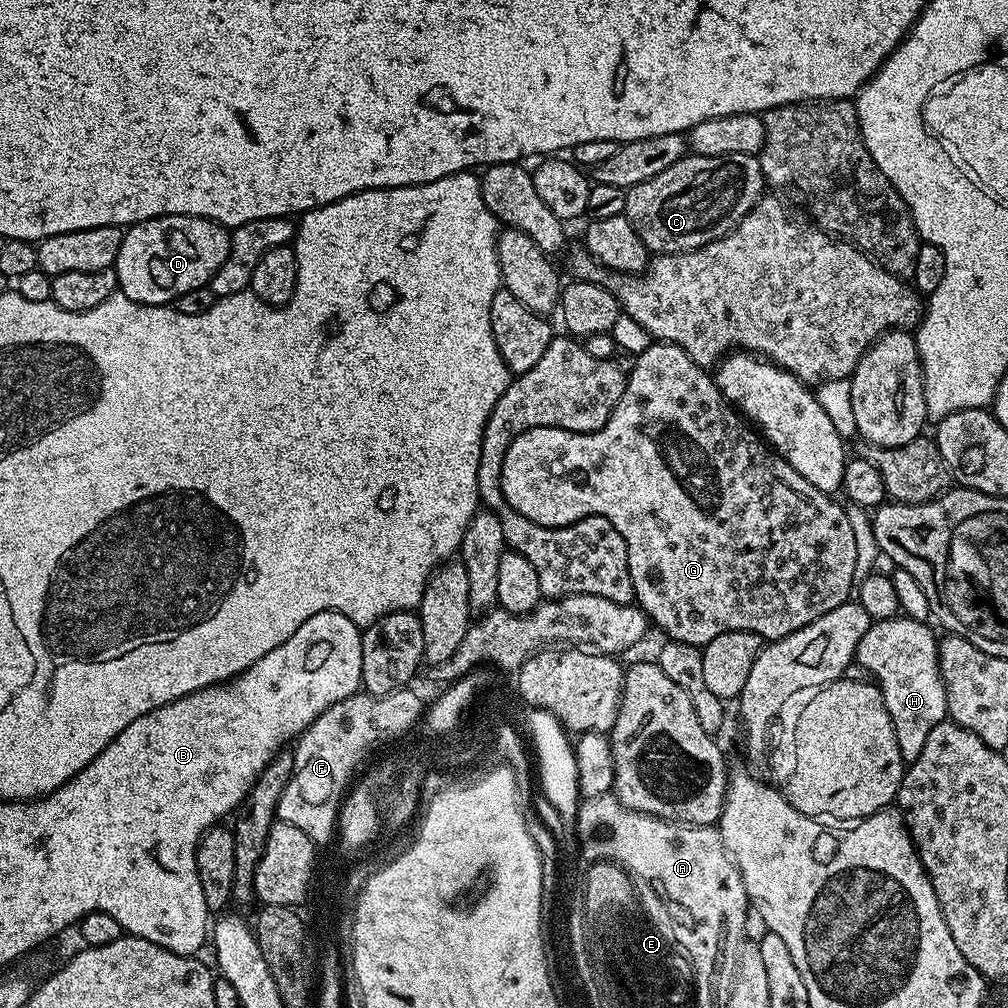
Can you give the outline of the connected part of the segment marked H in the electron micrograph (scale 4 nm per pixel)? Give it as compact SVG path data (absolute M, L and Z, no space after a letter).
M898 614L893 620L878 620L873 622L870 630L862 634L856 647L857 665L861 664L866 671L872 672L871 679L880 689L886 702L886 710L894 726L894 738L898 738L898 750L905 762L911 762L922 754L922 746L926 746L926 738L930 730L938 726L948 716L948 699L944 689L944 679L940 673L940 646L938 636L928 629L923 620L911 620L909 616Z

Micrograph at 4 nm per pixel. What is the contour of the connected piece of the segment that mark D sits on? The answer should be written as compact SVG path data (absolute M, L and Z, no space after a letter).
M159 216L131 225L124 233L114 265L118 291L139 304L171 305L179 296L186 294L186 290L207 285L218 266L226 262L229 235L229 229L223 224L216 224L201 216Z

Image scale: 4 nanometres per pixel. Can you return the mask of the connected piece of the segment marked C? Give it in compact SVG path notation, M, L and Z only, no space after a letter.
M750 154L685 155L670 170L627 189L624 215L649 253L692 252L734 230L765 191L760 161Z

